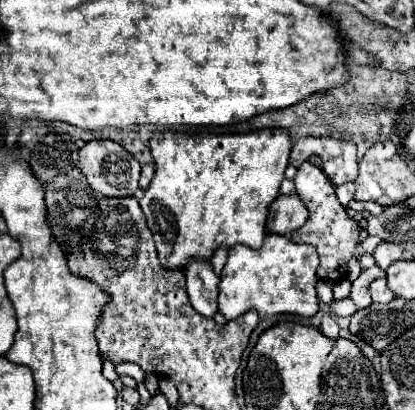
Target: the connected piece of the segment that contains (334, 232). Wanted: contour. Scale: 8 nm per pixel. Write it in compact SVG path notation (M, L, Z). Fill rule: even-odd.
M303 163L293 181L297 187L297 195L309 209L309 219L301 229L291 233L291 239L295 243L311 243L317 247L317 253L321 259L319 269L317 269L319 279L327 279L327 281L345 279L347 261L357 253L357 241L359 241L359 233L361 233L359 221L351 219L347 215L345 207L341 207L341 203L335 197L331 181L327 181L327 177L323 175L323 171L319 167L315 167L311 163Z

